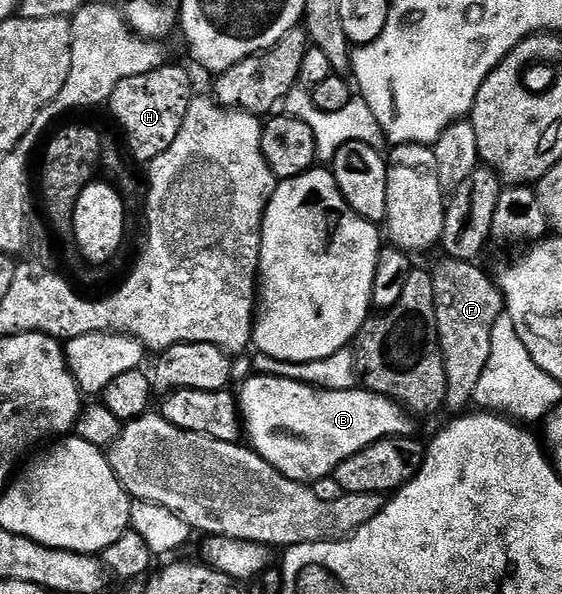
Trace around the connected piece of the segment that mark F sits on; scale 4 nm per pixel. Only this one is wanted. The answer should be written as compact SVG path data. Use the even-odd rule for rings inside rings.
M443 257L435 268L431 269L433 278L433 296L437 308L437 330L438 339L441 342L441 352L444 358L445 368L445 409L449 415L463 415L473 403L477 383L488 364L488 358L491 357L491 336L492 329L499 316L503 315L505 309L505 300L502 297L502 291L497 283L478 267L477 263L462 259L452 259Z

